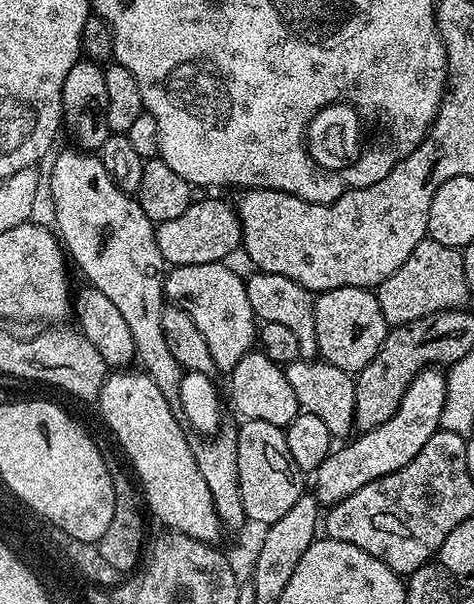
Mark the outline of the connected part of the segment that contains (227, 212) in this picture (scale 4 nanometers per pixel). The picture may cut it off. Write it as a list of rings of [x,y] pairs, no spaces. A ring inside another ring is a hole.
[[[196,198],[173,221],[165,221],[155,228],[157,249],[161,249],[164,264],[171,267],[181,265],[205,265],[224,262],[234,251],[240,250],[243,242],[243,230],[239,224],[236,208],[219,199]]]

